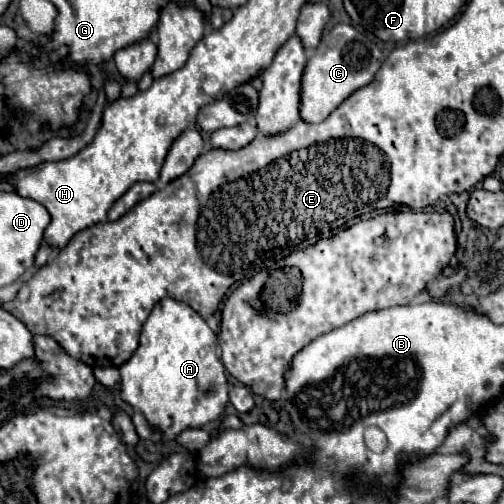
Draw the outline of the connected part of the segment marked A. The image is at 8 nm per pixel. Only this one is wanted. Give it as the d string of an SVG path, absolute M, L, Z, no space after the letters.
M170 297L156 303L150 317L146 319L140 335L140 345L136 353L120 367L122 375L122 399L132 407L140 409L144 417L162 431L164 439L174 439L180 431L188 427L204 427L218 419L228 403L228 379L222 361L216 355L218 339L216 333L206 325L206 321L192 311L190 305L174 301Z

